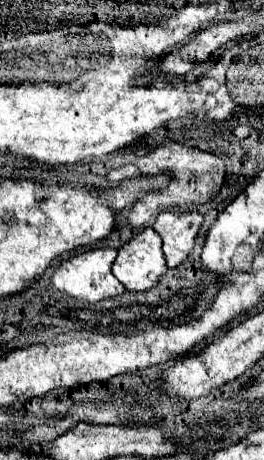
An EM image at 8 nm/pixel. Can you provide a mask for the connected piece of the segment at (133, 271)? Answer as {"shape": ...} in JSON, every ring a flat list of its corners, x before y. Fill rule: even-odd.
{"shape":[[144,228,130,242,118,250,118,258,112,264,112,274,132,292,144,292,154,286,152,276,162,278,166,274,166,260,162,254,162,238,154,228]]}

